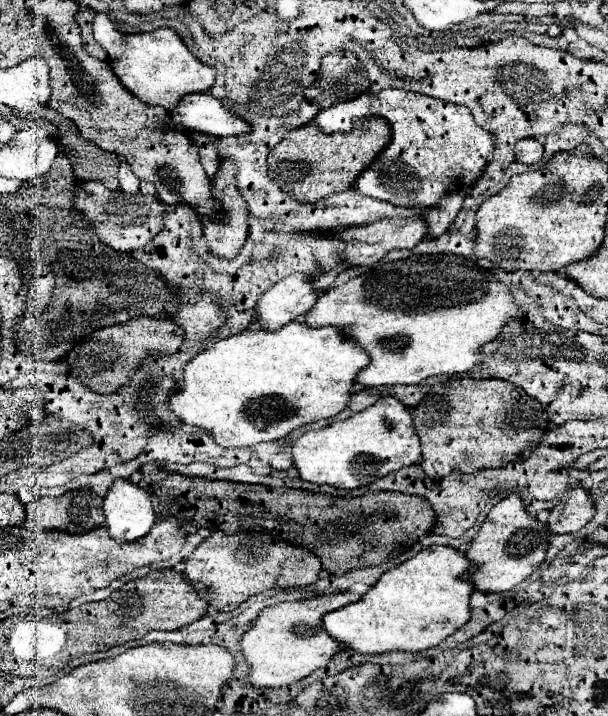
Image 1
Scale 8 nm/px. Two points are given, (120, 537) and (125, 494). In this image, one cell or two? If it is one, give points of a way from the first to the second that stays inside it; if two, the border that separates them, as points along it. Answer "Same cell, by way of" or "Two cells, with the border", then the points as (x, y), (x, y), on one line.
Same cell, by way of (116, 516)

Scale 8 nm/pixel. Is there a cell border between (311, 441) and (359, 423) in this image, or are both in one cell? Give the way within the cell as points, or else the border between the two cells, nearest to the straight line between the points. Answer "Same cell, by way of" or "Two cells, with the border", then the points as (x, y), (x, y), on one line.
Same cell, by way of (337, 440)

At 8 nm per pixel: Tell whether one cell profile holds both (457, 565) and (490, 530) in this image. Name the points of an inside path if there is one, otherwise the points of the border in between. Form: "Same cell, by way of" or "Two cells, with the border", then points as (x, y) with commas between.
Two cells, with the border (464, 550), (466, 558), (478, 567), (473, 574), (464, 576), (465, 579), (474, 584), (475, 589)

